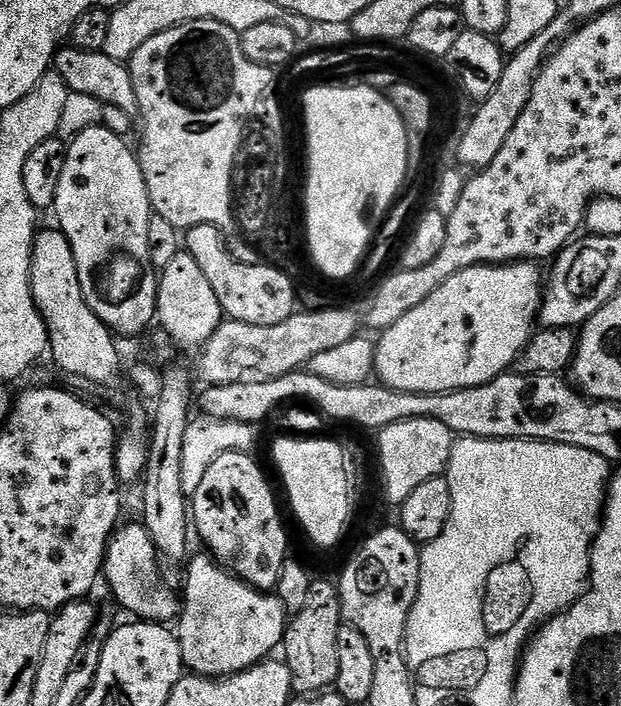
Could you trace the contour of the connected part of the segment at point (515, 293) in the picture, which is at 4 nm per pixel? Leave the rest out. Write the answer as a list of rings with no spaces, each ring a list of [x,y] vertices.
[[[532,262],[479,264],[454,274],[454,278],[446,278],[446,282],[442,282],[442,286],[438,286],[438,290],[434,290],[434,294],[430,294],[430,298],[426,298],[426,302],[421,302],[419,306],[414,306],[414,310],[410,310],[410,314],[402,314],[402,318],[398,318],[398,322],[394,322],[394,326],[383,329],[381,336],[384,337],[378,340],[376,344],[375,375],[378,377],[379,383],[386,388],[393,388],[399,392],[434,394],[435,392],[453,392],[463,388],[482,386],[494,378],[505,375],[515,365],[516,359],[520,357],[520,353],[528,345],[528,339],[532,336],[538,324],[540,301],[542,299],[542,272],[540,276],[540,272],[536,268],[539,267]]]

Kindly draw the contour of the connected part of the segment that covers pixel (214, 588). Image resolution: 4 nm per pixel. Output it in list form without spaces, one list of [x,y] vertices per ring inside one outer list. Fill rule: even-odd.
[[[193,555],[187,561],[188,581],[182,588],[178,639],[185,669],[198,676],[236,676],[269,659],[284,642],[286,609],[279,596],[251,588],[221,568],[211,555]]]

